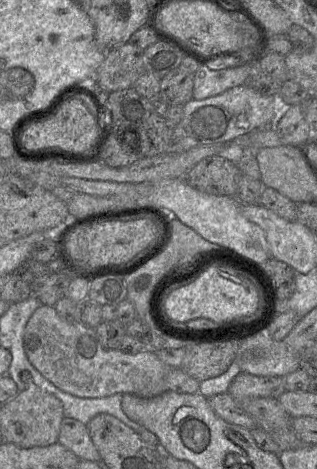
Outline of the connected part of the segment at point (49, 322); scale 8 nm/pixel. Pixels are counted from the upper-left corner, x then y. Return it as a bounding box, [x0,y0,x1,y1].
[23,304,169,398]

